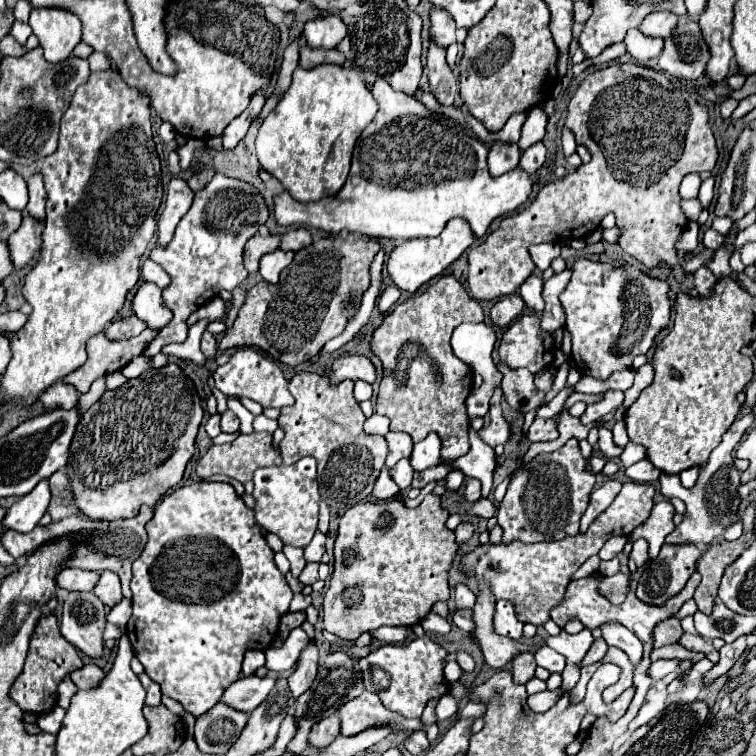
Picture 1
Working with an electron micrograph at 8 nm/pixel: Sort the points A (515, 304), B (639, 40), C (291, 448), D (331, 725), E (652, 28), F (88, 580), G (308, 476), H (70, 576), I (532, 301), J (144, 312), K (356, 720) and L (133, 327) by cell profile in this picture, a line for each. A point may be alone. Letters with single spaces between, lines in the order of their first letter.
A
B
C
D
E
F H
G
I
J
K
L

